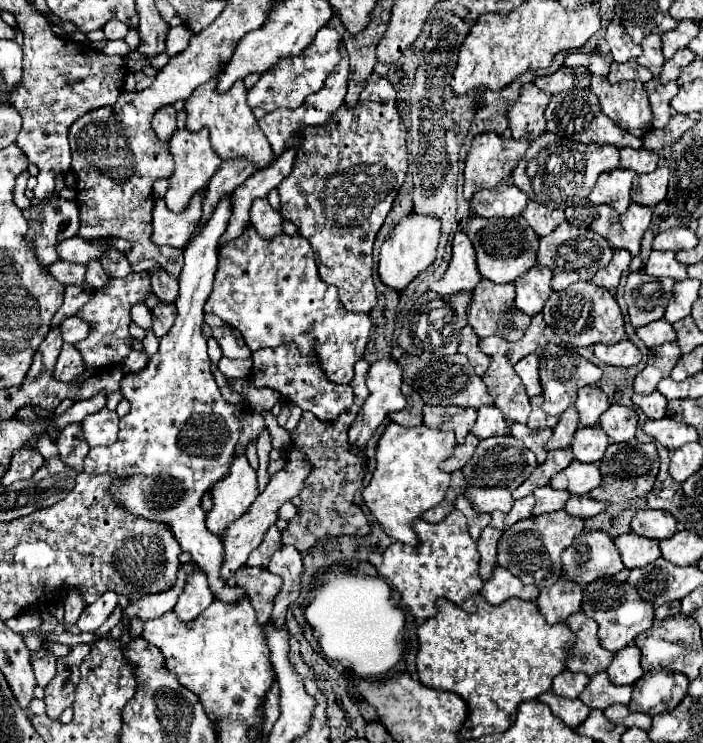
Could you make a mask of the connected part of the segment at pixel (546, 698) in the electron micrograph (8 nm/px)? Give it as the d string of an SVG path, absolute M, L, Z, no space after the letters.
M546 691L546 693L542 693L540 697L538 697L542 703L546 703L550 709L552 709L552 713L556 715L556 717L560 717L568 727L578 727L588 715L590 715L590 707L588 705L584 705L580 699L564 699L564 697L558 697L558 695L554 695L552 691Z

